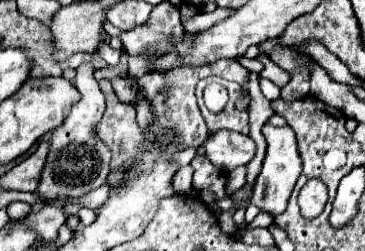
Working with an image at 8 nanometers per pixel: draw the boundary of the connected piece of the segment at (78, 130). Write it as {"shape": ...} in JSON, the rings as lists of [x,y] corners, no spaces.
{"shape":[[[82,64],[76,76],[76,90],[80,92],[80,100],[70,108],[68,118],[52,132],[50,152],[36,188],[36,194],[44,204],[54,204],[68,198],[80,198],[102,184],[106,184],[110,174],[110,148],[96,136],[96,126],[104,116],[106,102],[104,94],[98,88],[98,82],[92,76],[94,68],[90,64]]]}

